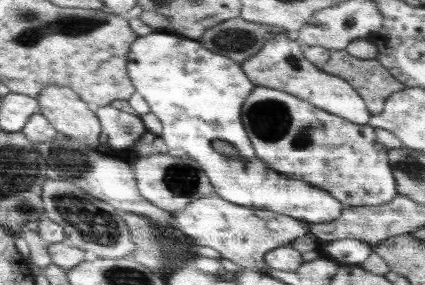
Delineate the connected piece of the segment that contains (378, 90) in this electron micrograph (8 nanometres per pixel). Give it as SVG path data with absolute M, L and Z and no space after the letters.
M329 50L330 59L320 68L343 78L364 99L368 112L378 114L391 94L405 89L376 59L358 59L346 50Z

